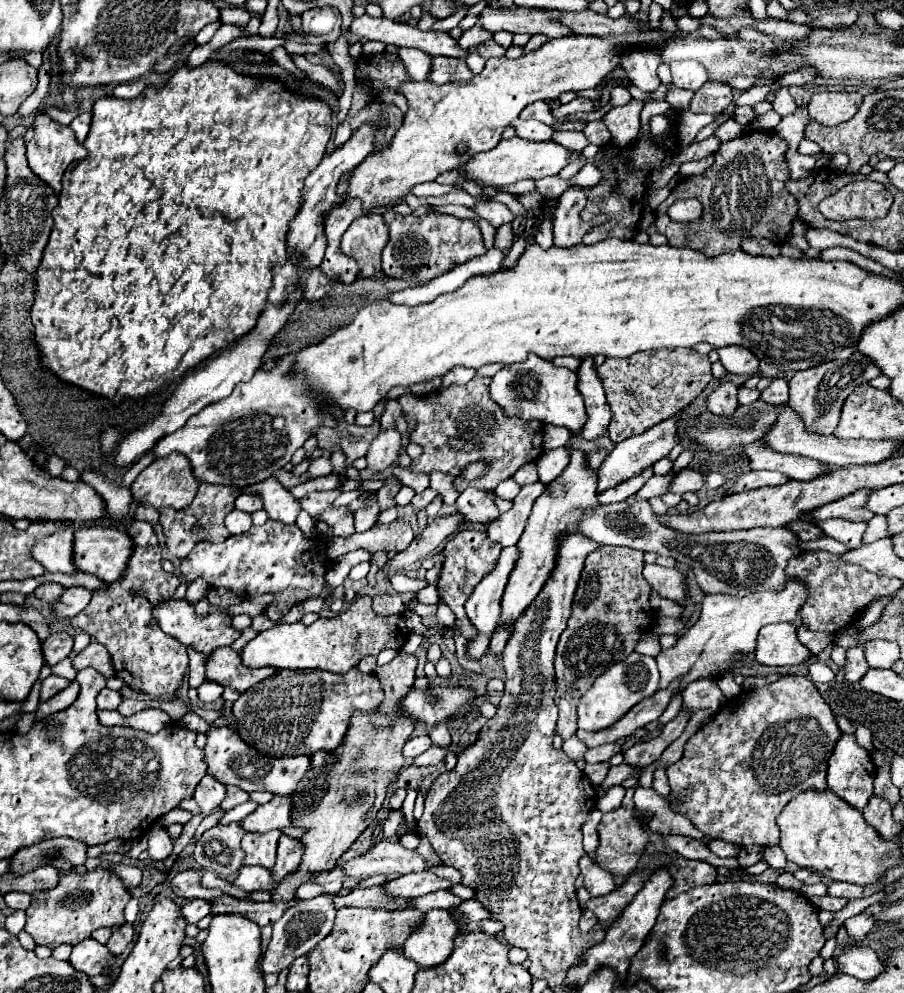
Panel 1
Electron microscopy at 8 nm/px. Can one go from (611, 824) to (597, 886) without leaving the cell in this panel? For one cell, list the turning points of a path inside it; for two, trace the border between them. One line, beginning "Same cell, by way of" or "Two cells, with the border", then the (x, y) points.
Two cells, with the border (595, 860), (598, 863), (598, 866), (601, 866), (602, 868), (604, 868), (604, 870), (608, 870), (608, 872), (611, 872), (614, 875)

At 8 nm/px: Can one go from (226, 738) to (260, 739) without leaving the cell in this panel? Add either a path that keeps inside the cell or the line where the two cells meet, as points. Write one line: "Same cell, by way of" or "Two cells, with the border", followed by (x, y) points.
Two cells, with the border (234, 726), (237, 735), (240, 735), (240, 738), (246, 744), (249, 744), (249, 747), (254, 747), (257, 751), (260, 751), (261, 755), (282, 757)

